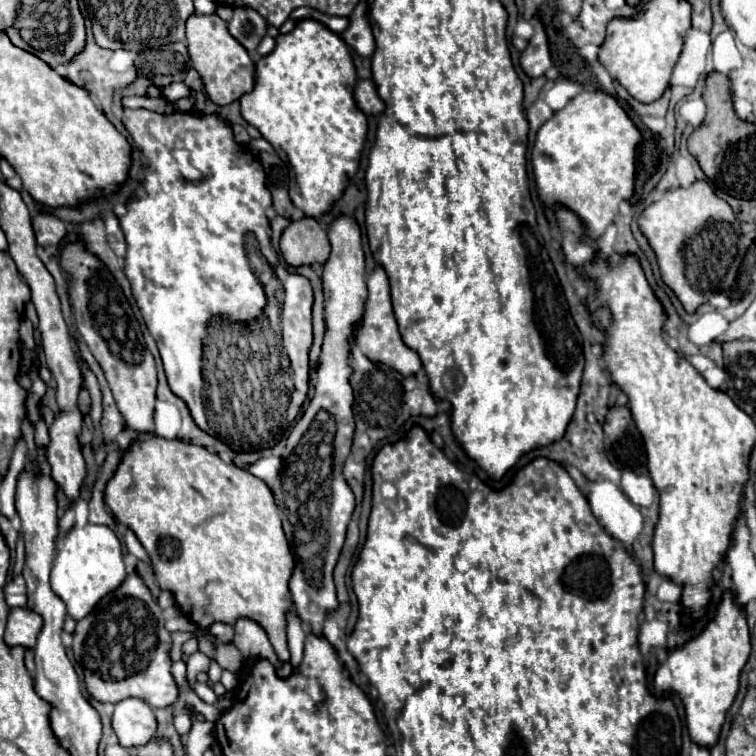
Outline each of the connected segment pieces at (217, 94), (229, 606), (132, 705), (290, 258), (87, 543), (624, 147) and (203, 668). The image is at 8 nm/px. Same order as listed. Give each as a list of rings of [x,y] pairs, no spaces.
[[[192,14],[186,22],[186,42],[192,68],[200,74],[212,102],[220,106],[230,104],[254,88],[254,62],[230,36],[228,24],[218,14]]]
[[[152,436],[150,440],[134,440],[122,450],[120,464],[106,484],[104,502],[114,518],[136,534],[152,560],[160,588],[174,594],[178,606],[190,620],[200,628],[210,628],[216,620],[234,624],[236,618],[248,616],[264,626],[278,658],[290,658],[286,648],[286,612],[292,602],[288,580],[294,558],[282,532],[278,506],[266,482],[248,470],[226,464],[204,446]]]
[[[126,698],[116,704],[112,716],[112,728],[120,740],[120,746],[144,746],[156,736],[156,716],[148,702],[140,698]]]
[[[304,216],[302,220],[294,220],[284,228],[280,250],[286,262],[292,266],[312,262],[324,264],[330,256],[330,242],[316,218]]]
[[[86,524],[84,528],[72,528],[64,540],[60,540],[58,544],[58,552],[56,552],[56,560],[50,572],[50,584],[56,596],[62,598],[62,602],[68,608],[68,614],[74,620],[82,620],[84,616],[88,616],[88,612],[92,612],[92,608],[110,592],[114,592],[122,582],[126,580],[126,570],[124,570],[124,558],[122,558],[122,546],[120,540],[116,538],[116,534],[108,528],[108,526],[96,526],[96,524]]]
[[[580,92],[570,104],[558,110],[540,130],[532,148],[532,170],[538,186],[540,198],[548,206],[562,204],[574,210],[588,232],[590,240],[598,240],[606,226],[614,222],[618,214],[618,204],[629,200],[634,194],[636,173],[636,146],[640,142],[640,132],[628,118],[624,108],[604,92]]]
[[[200,650],[194,652],[194,654],[190,654],[188,656],[188,670],[186,670],[186,686],[192,688],[194,682],[196,682],[196,674],[198,672],[207,673],[208,668],[210,668],[210,660],[208,660],[206,654],[202,654]]]

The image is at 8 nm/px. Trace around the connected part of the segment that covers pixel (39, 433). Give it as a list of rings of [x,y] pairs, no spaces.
[[[40,420],[38,422],[38,426],[36,426],[36,446],[40,446],[40,448],[48,448],[48,444],[50,444],[50,434],[48,434],[48,426],[44,424],[44,420]]]

